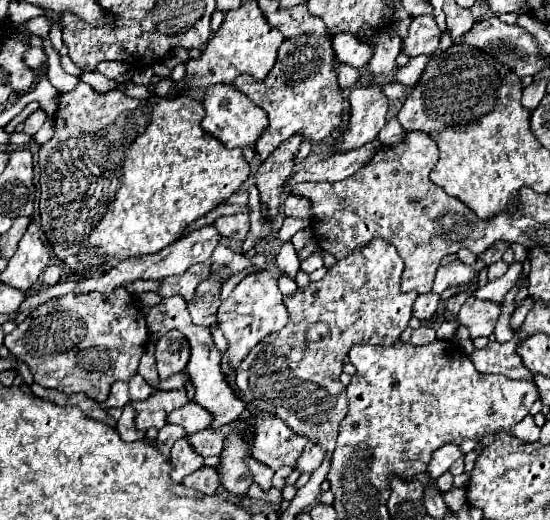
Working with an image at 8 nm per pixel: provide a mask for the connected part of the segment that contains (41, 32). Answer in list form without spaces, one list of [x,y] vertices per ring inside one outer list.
[[[34,17],[34,19],[26,21],[26,23],[28,23],[26,27],[30,27],[32,35],[38,35],[38,37],[46,37],[46,35],[48,35],[48,31],[50,31],[50,21],[48,21],[46,17]]]

